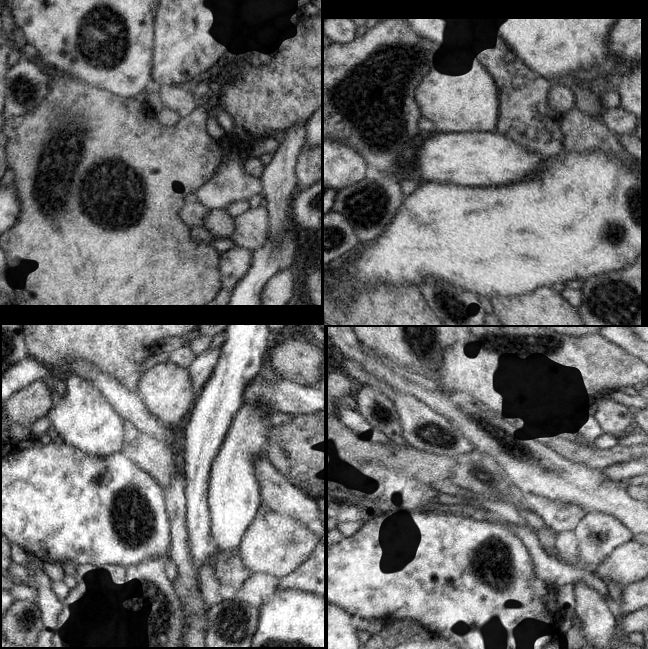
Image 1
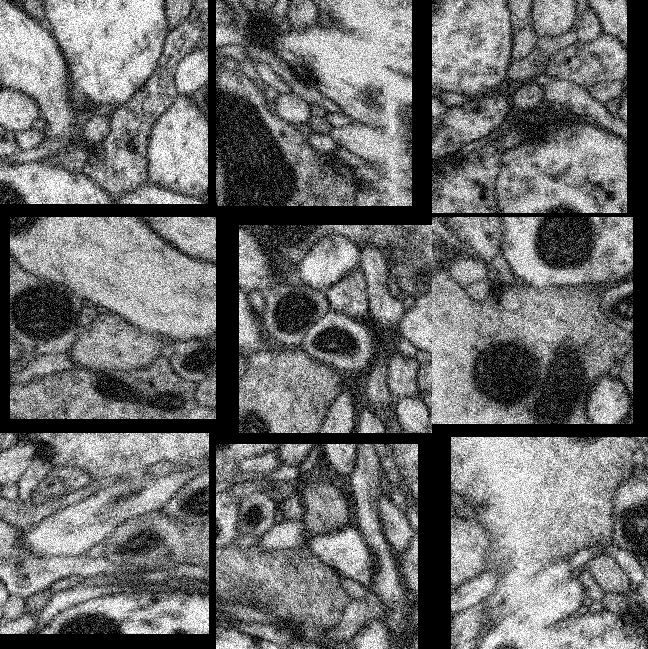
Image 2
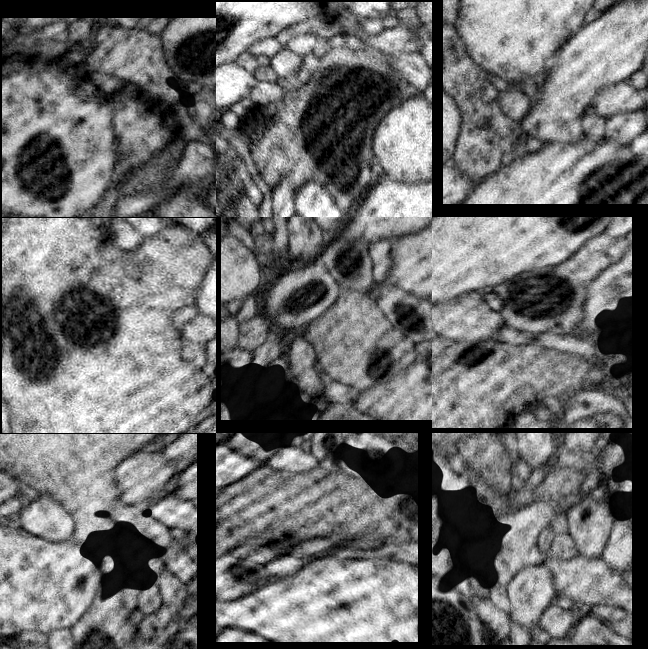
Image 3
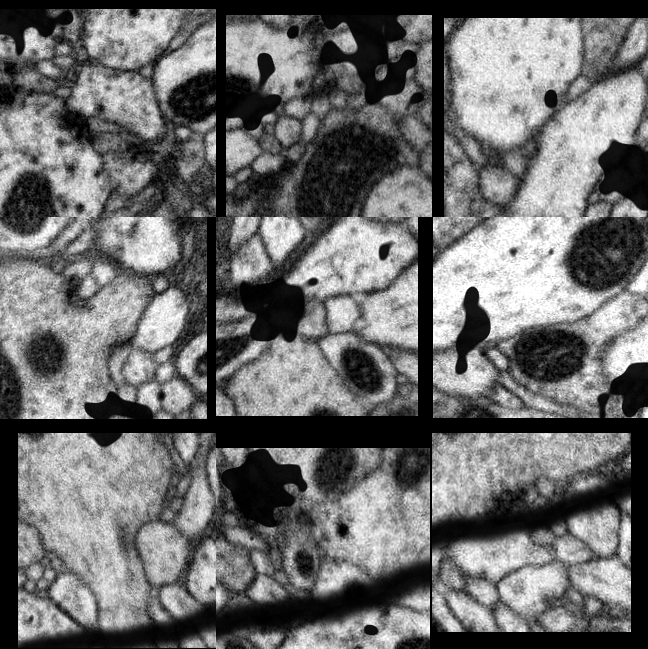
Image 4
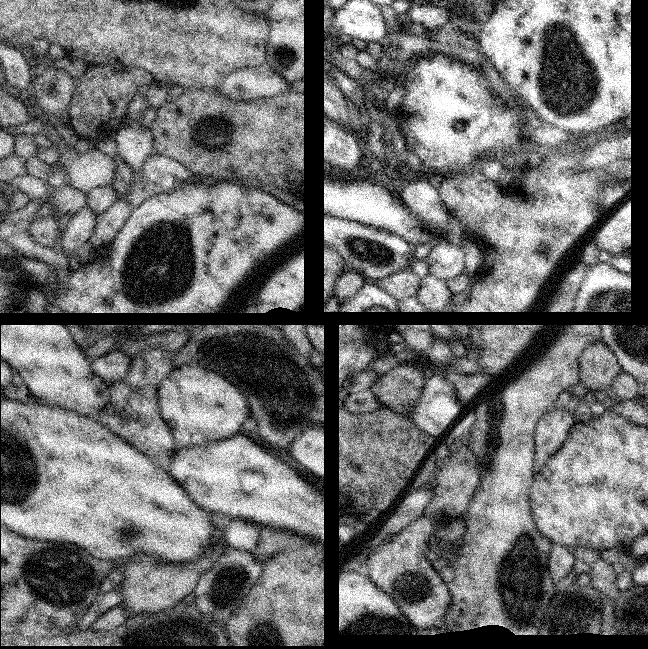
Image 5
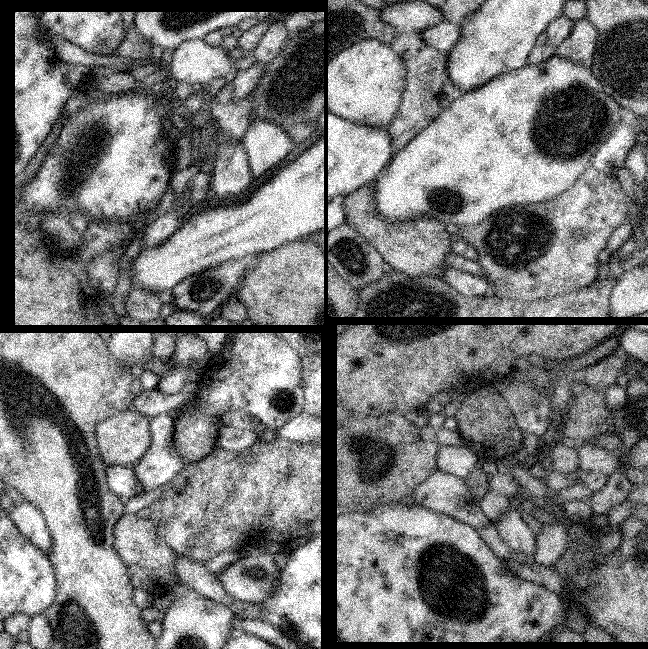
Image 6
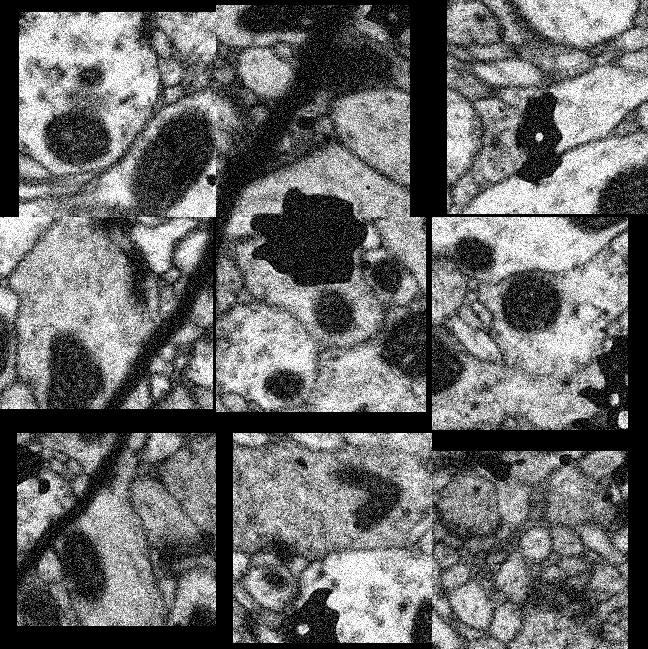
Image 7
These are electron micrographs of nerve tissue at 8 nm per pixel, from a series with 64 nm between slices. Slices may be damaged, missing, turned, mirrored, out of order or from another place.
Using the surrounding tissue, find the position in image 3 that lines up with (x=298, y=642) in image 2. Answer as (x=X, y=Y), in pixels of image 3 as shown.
(x=262, y=549)

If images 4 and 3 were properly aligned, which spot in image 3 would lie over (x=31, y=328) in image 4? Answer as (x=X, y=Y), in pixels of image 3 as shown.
(x=63, y=285)

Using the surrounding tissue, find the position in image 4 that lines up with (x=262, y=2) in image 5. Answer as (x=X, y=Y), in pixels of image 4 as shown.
(x=316, y=486)

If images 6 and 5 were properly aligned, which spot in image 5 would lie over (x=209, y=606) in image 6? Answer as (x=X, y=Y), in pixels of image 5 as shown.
(x=383, y=545)

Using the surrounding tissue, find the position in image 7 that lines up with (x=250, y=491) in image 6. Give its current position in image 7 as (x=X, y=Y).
(x=266, y=491)

